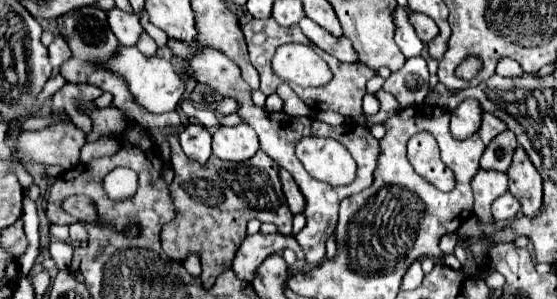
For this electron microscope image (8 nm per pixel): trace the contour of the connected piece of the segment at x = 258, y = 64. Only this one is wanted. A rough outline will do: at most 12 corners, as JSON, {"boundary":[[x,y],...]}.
{"boundary":[[273,18],[243,30],[251,64],[269,96],[283,84],[271,70],[275,50],[289,42],[311,44],[299,26]]}

